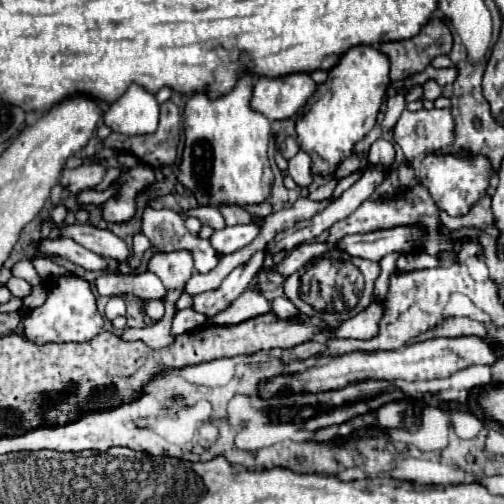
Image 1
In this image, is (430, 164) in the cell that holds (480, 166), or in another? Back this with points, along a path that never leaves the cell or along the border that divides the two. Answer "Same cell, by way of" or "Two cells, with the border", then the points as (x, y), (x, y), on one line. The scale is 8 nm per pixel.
Same cell, by way of (456, 174)

